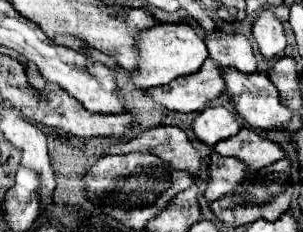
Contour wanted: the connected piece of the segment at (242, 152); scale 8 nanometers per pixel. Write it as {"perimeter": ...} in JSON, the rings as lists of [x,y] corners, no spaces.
{"perimeter":[[[241,128],[239,134],[215,144],[213,150],[221,156],[235,156],[245,160],[251,172],[267,168],[269,164],[287,156],[287,150],[283,150],[281,144],[261,138],[257,132],[249,128]]]}

